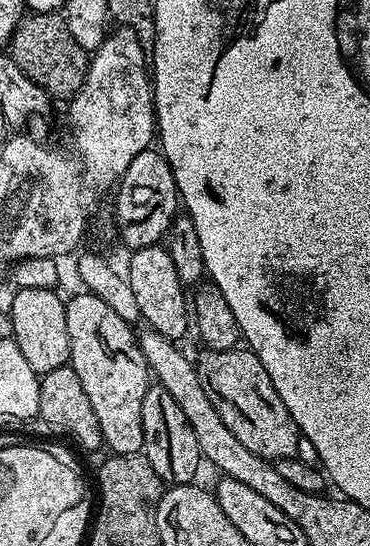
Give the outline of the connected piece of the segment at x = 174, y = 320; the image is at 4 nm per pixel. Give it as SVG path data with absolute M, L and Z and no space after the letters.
M157 244L138 248L127 256L126 277L134 291L138 312L147 329L167 338L180 340L190 330L190 302L186 297L185 286L178 280L178 271L174 269L174 260L170 260L170 252L163 245Z

